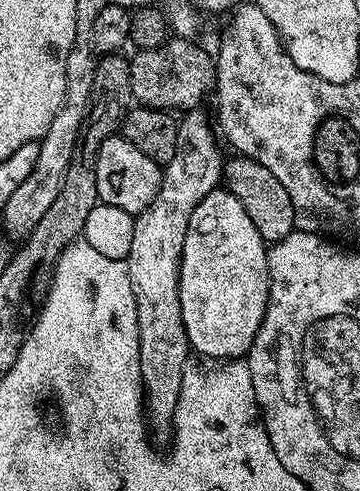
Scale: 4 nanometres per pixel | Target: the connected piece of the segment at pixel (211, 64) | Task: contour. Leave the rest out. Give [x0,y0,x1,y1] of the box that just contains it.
[130,38,216,114]

